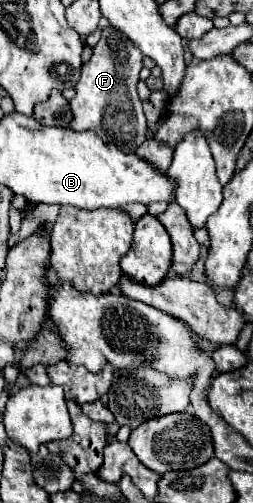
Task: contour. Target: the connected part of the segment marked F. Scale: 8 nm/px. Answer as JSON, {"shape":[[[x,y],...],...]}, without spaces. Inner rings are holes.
{"shape":[[[104,31],[102,39],[94,47],[90,61],[82,67],[82,77],[76,83],[76,97],[70,101],[74,119],[70,127],[74,131],[92,131],[102,141],[116,143],[120,149],[134,153],[148,133],[146,117],[142,111],[142,103],[138,99],[138,73],[142,69],[144,55],[128,37],[120,35],[118,31]],[[110,39],[120,41],[120,49],[110,49]]]}

